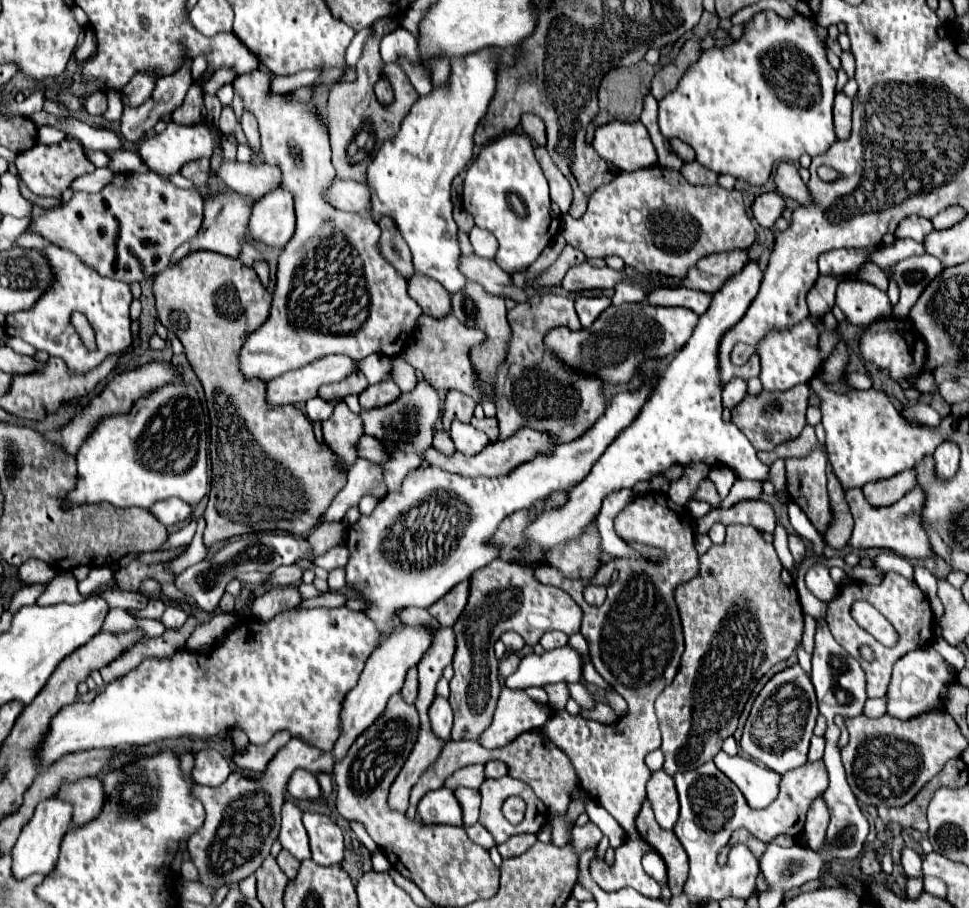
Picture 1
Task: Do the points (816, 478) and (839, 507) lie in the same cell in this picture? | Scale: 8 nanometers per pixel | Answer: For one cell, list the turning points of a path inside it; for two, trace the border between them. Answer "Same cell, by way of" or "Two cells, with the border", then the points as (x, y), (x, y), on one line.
Two cells, with the border (823, 446), (824, 454), (827, 458), (827, 489), (833, 511), (833, 521), (828, 526), (824, 537)

